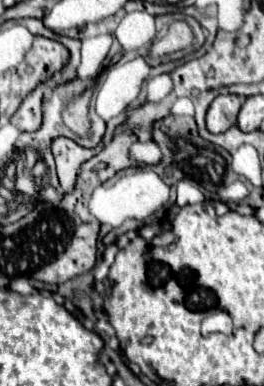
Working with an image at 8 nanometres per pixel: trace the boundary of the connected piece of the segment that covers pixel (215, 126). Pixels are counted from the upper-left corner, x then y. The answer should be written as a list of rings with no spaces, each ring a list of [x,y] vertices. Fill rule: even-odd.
[[[229,93],[217,95],[207,109],[207,117],[205,117],[207,129],[211,133],[227,131],[229,127],[235,125],[239,109],[241,109],[241,99],[237,95],[229,95]]]

